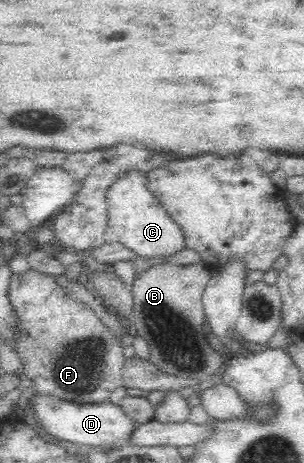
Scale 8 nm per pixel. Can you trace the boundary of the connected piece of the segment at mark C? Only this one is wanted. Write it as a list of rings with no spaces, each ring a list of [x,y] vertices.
[[[128,172],[107,191],[108,231],[138,257],[167,262],[186,247],[184,230],[175,218],[145,189],[142,172]]]

